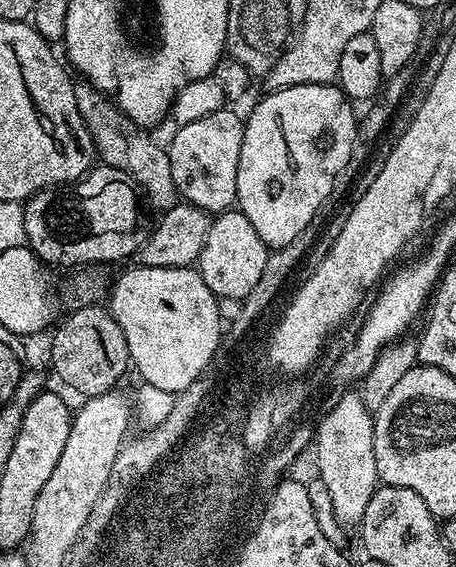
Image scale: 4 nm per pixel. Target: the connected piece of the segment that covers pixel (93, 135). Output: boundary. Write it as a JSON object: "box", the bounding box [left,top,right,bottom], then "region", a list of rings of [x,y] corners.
{"box":[74,81,180,213],"region":[[[82,81],[75,86],[74,92],[78,98],[78,108],[82,120],[88,128],[89,138],[98,146],[98,155],[107,167],[115,167],[121,175],[129,177],[135,188],[150,202],[150,207],[157,213],[172,209],[179,202],[180,196],[172,181],[172,165],[170,153],[156,140],[150,139],[150,131],[133,123],[119,107],[102,92],[97,91],[92,84]]]}

